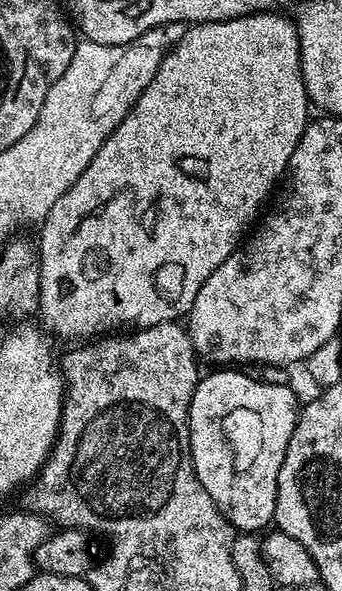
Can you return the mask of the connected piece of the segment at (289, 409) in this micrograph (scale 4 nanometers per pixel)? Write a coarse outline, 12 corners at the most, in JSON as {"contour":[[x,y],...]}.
{"contour":[[205,373],[188,406],[198,480],[237,531],[276,517],[288,386]]}

